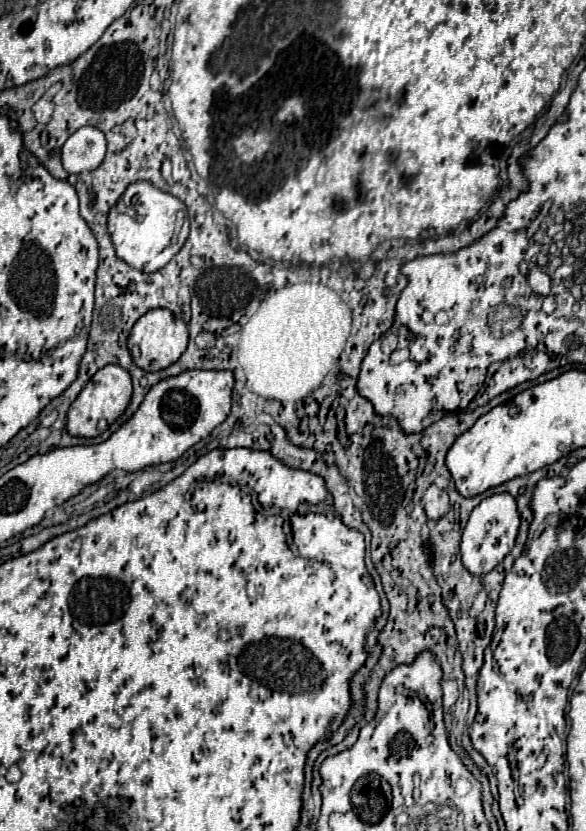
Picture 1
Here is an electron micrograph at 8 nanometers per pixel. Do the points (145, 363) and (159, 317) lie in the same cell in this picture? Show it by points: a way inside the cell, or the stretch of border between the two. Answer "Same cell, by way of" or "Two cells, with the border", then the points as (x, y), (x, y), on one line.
Same cell, by way of (149, 340)

